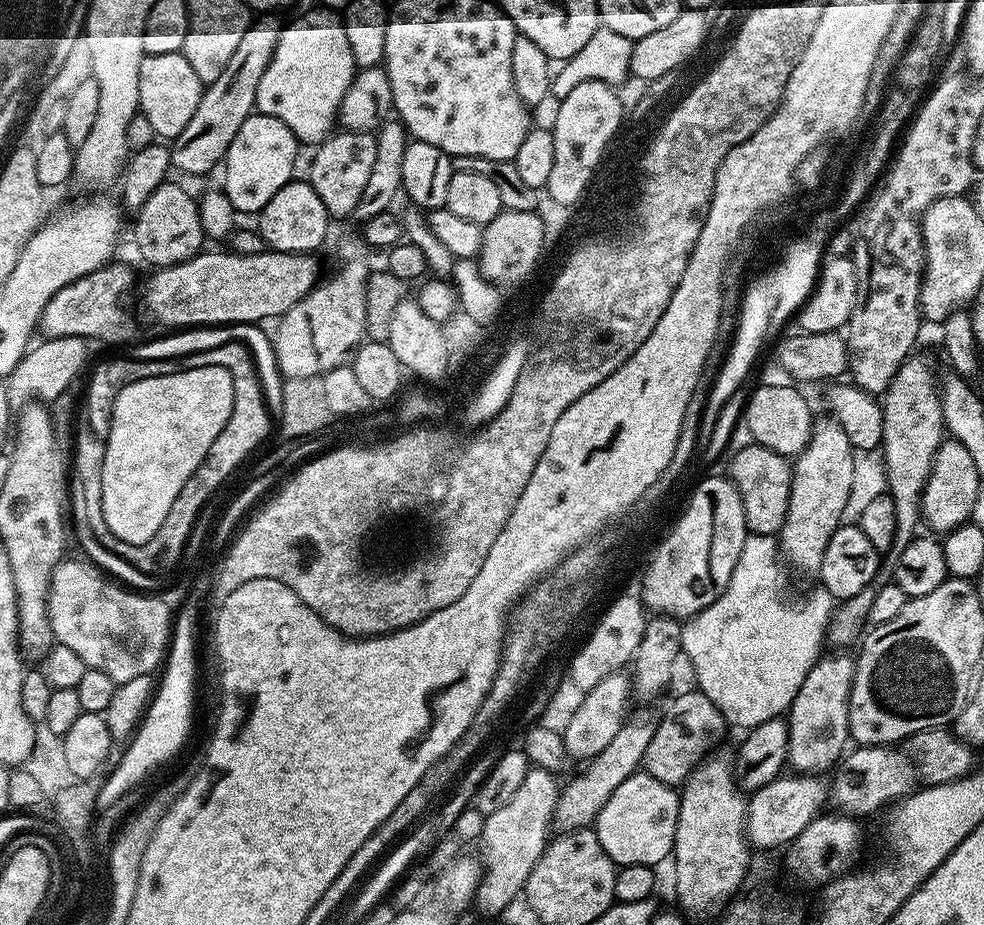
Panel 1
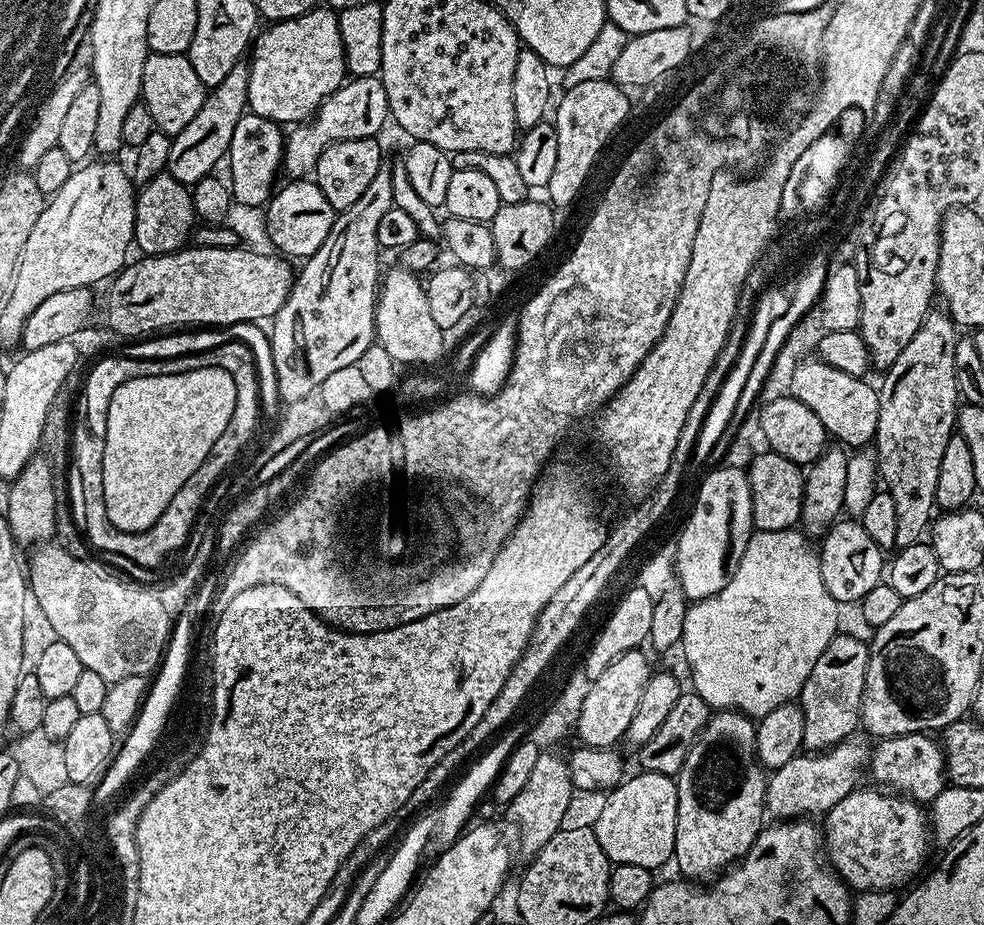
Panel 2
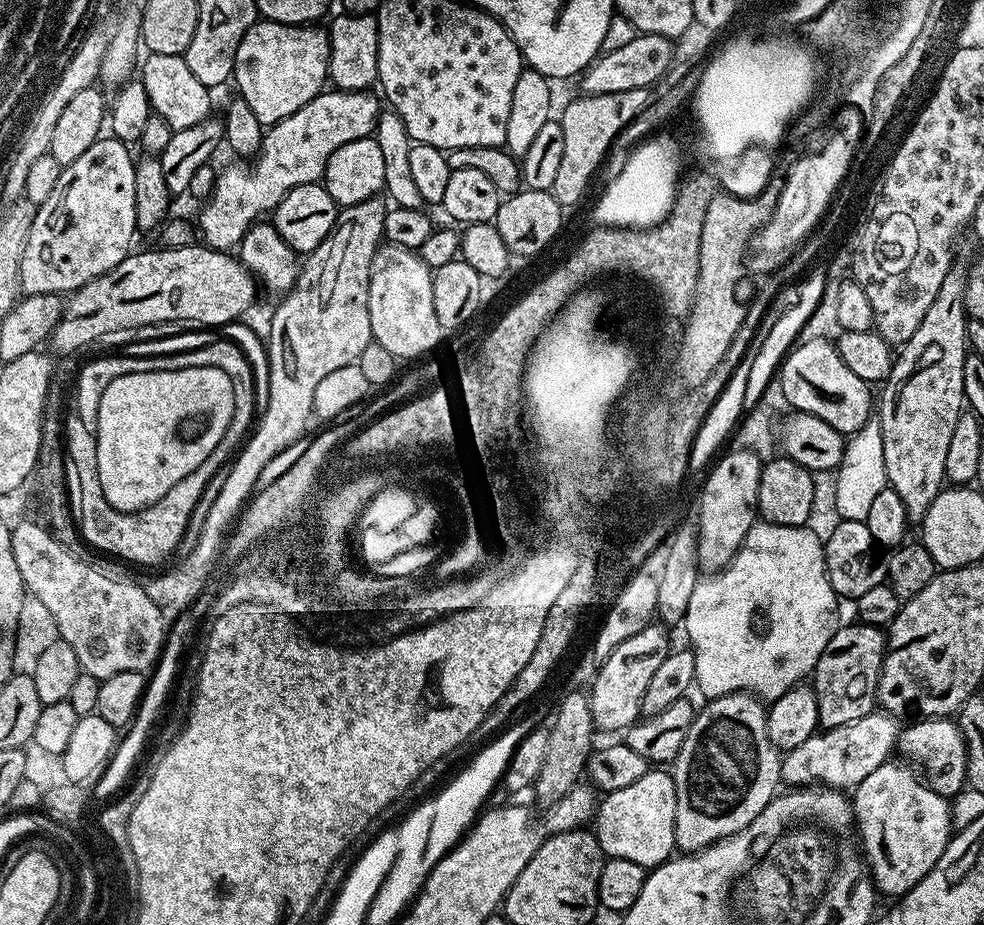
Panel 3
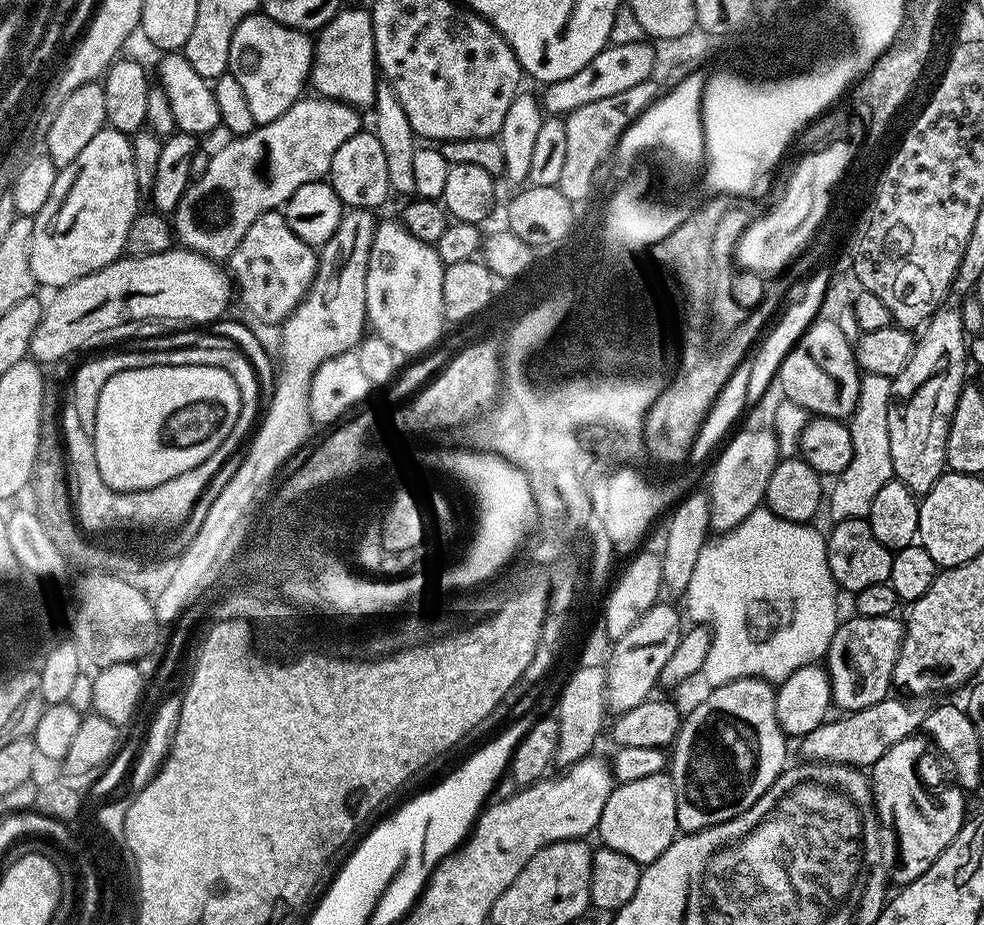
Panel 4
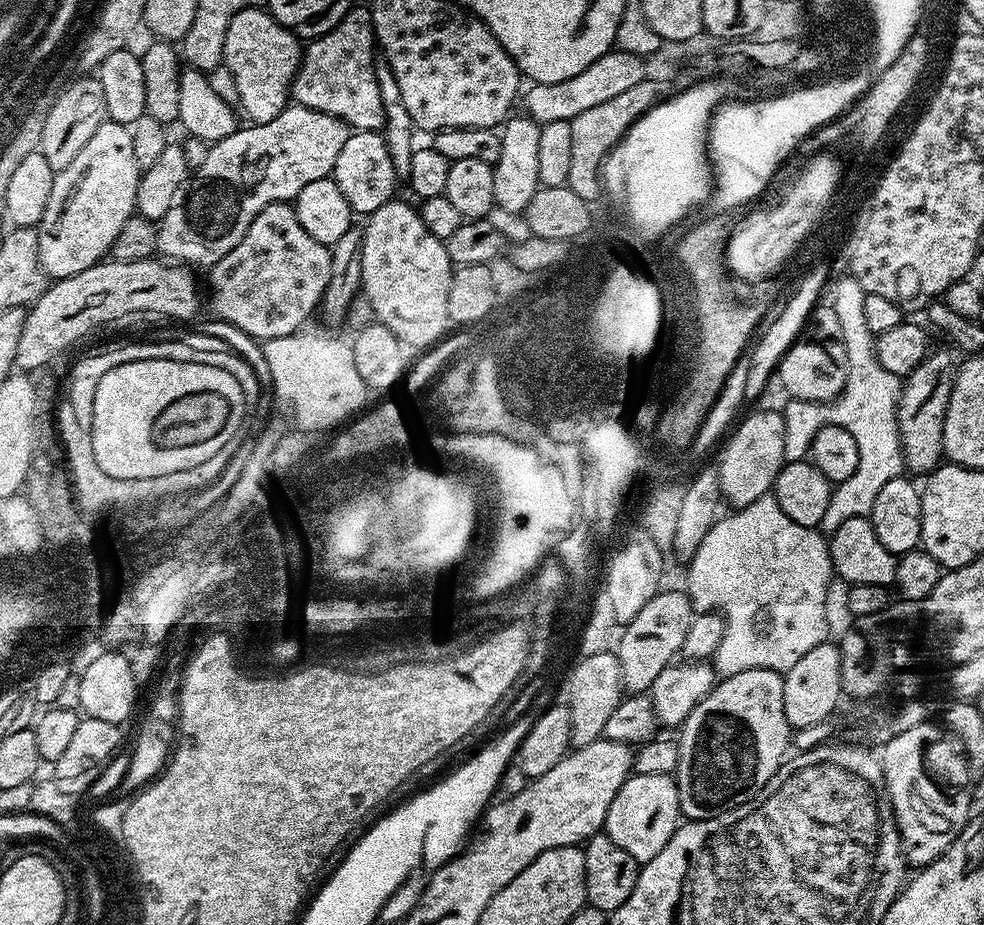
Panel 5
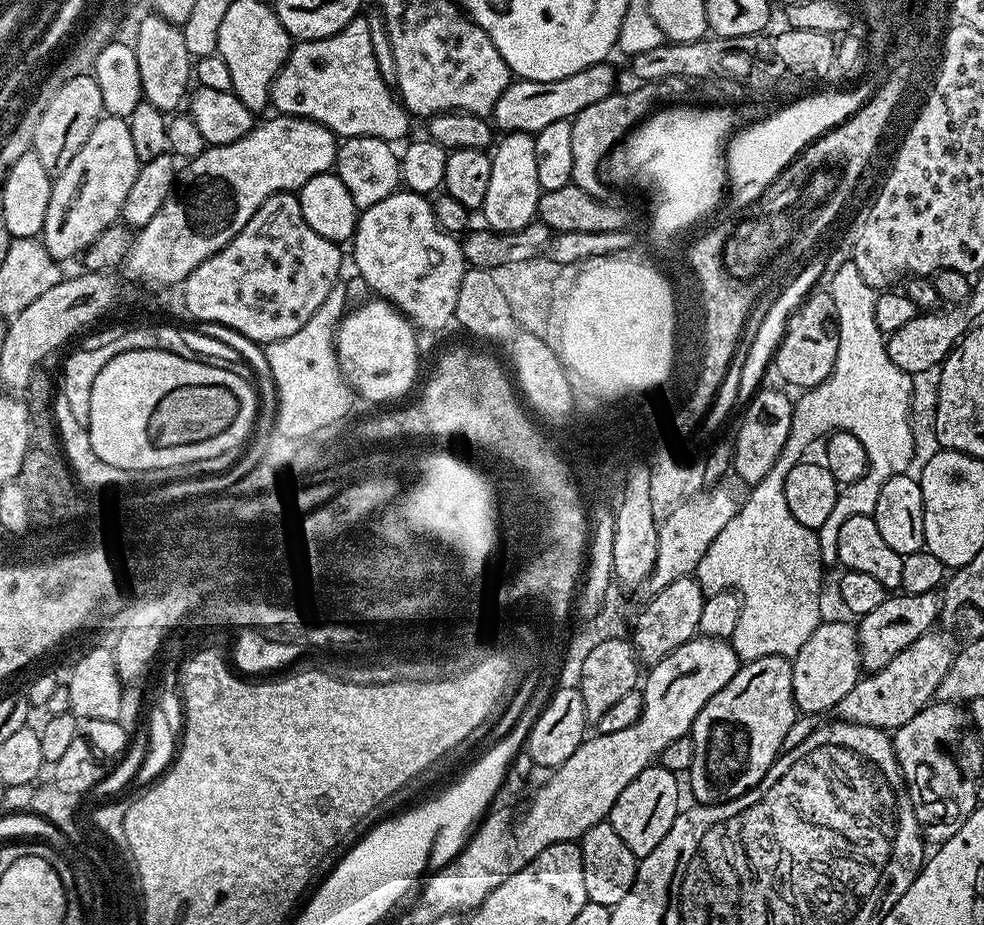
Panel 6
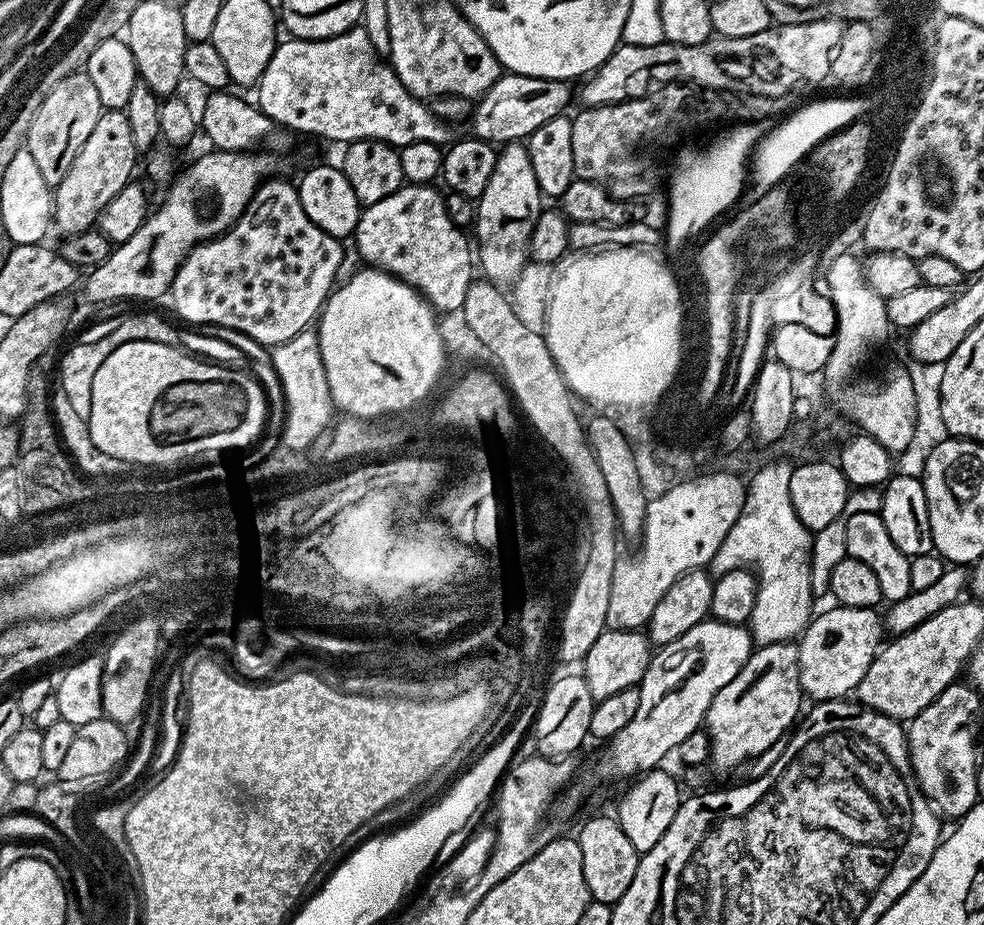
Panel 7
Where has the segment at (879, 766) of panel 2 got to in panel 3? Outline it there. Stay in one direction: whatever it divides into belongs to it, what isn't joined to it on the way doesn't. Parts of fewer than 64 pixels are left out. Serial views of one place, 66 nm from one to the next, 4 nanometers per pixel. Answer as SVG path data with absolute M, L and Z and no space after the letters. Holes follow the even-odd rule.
M920 718L909 724L909 728L901 727L895 751L901 752L905 761L924 767L923 775L932 791L945 798L955 796L968 779L968 751L959 723L952 718Z

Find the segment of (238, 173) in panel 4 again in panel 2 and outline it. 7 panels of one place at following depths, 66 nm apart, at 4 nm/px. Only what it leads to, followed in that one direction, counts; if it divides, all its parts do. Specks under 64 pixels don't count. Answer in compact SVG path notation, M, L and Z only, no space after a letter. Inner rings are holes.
M379 75L375 76L358 76L349 79L340 85L334 94L330 94L320 104L319 110L311 120L295 125L287 133L284 141L284 163L282 165L285 173L289 172L289 177L304 178L315 169L318 158L326 146L334 142L346 142L347 140L371 140L379 137L379 132L383 130L384 123L389 123L390 113L388 111L388 99L386 98L386 86L382 86Z

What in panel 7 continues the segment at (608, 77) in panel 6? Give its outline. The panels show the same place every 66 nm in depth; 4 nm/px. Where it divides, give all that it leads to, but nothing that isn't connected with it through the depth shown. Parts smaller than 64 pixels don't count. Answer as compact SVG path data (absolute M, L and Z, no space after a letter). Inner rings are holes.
M508 72L486 90L486 94L475 101L470 117L471 135L478 140L487 140L493 146L503 146L513 142L524 142L538 126L550 122L550 118L565 111L568 99L573 99L573 85L566 80L534 78L517 72Z

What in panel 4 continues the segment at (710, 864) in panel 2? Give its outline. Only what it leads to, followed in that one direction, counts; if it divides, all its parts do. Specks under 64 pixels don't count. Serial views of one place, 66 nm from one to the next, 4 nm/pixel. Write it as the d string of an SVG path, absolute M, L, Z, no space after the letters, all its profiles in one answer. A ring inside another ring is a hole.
M759 676L740 677L708 692L709 696L683 717L680 733L670 748L670 775L676 795L676 826L681 833L701 832L750 810L773 782L788 760L789 741L778 726L776 688Z

